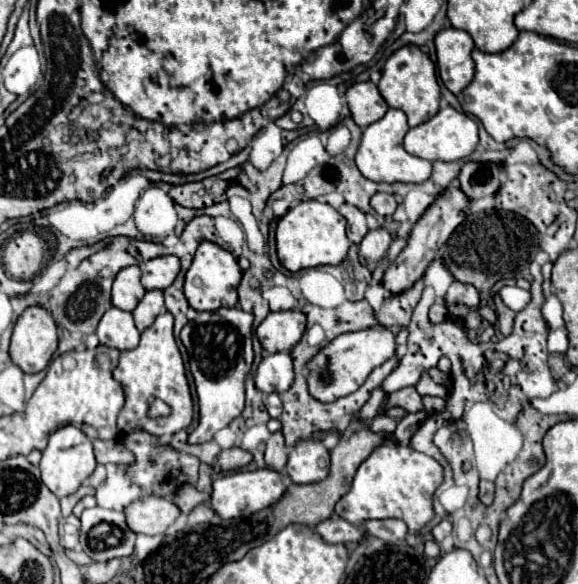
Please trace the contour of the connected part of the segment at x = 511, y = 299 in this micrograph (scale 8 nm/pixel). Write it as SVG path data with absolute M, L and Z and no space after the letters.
M502 287L500 289L500 299L512 309L512 311L522 311L526 303L530 301L530 293L520 289L520 287Z

